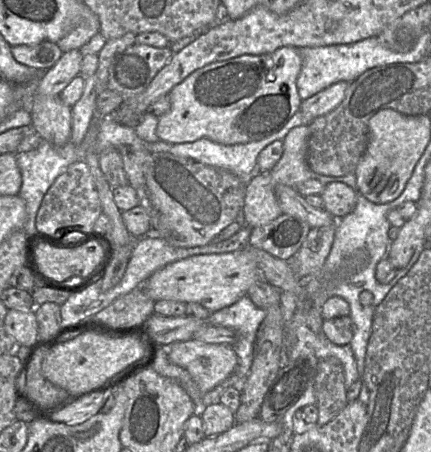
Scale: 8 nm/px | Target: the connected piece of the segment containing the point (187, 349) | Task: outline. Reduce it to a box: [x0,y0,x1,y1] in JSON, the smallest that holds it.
[164,339,237,394]

